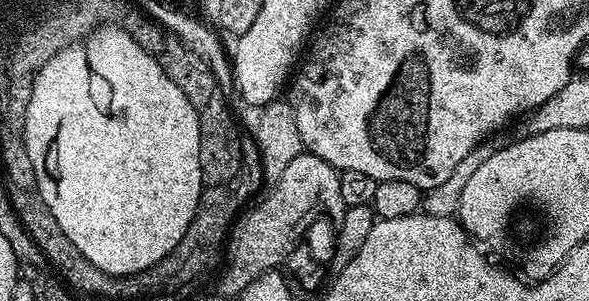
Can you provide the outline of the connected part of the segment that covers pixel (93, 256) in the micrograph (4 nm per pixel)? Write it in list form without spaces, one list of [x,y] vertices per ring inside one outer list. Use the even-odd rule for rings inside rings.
[[[96,26],[88,32],[83,42],[67,44],[60,52],[50,58],[48,64],[41,66],[33,78],[32,93],[29,105],[26,106],[23,140],[26,154],[32,163],[34,178],[44,182],[42,196],[50,206],[50,213],[56,216],[57,222],[63,225],[66,238],[72,240],[73,246],[80,248],[84,258],[90,263],[110,268],[114,262],[120,262],[127,273],[135,274],[143,271],[148,261],[155,262],[161,256],[168,255],[183,245],[180,237],[182,222],[188,224],[190,210],[198,207],[198,196],[202,183],[199,168],[199,120],[200,115],[193,108],[180,88],[168,80],[160,72],[160,68],[150,57],[144,56],[140,48],[136,48],[136,36],[121,28]]]

